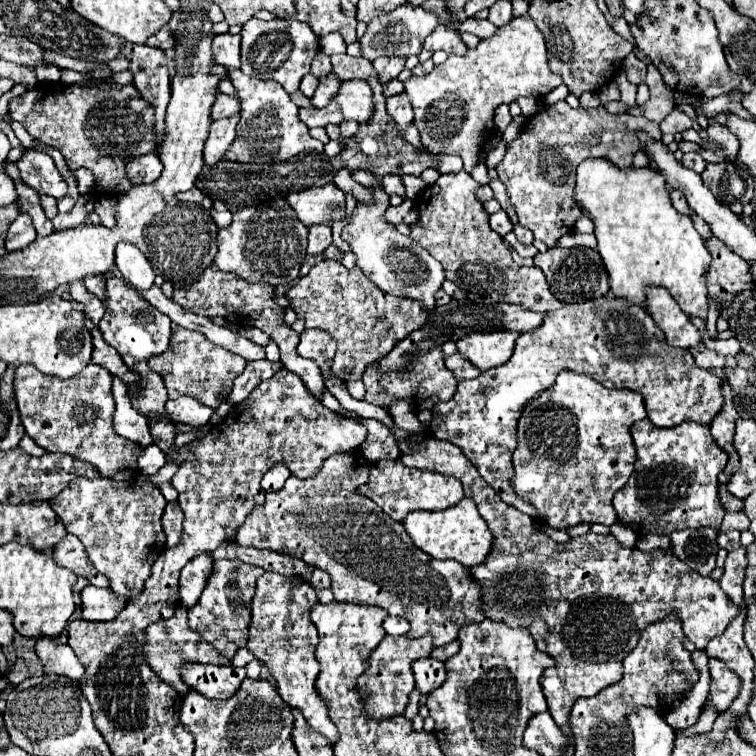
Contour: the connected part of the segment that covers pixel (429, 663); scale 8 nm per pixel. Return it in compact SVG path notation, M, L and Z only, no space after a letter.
M417 659L413 665L413 675L415 675L415 685L417 689L427 695L431 693L433 689L437 689L439 685L445 683L445 665L437 659Z

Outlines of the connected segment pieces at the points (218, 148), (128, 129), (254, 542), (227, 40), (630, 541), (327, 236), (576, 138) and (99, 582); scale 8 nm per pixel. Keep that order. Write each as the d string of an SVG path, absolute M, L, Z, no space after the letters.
M239 113L229 117L229 119L221 119L221 121L211 123L209 137L205 141L205 151L203 151L207 165L215 165L217 161L223 159L227 147L235 139L235 125L237 123L239 123Z
M61 85L61 91L39 91L31 89L25 95L19 95L9 101L9 117L19 121L29 135L39 139L41 143L55 147L63 153L69 169L87 167L95 173L97 189L107 195L119 195L129 191L133 185L125 175L125 165L129 157L121 157L115 151L153 151L155 149L155 109L147 103L133 85Z
M357 451L337 453L323 463L319 475L311 479L295 479L289 477L285 487L277 493L267 493L263 505L255 505L255 509L247 515L245 523L239 527L235 541L245 547L259 547L281 551L285 555L303 559L307 565L319 567L331 577L331 591L337 601L343 603L359 603L359 605L377 605L389 611L389 615L405 617L411 623L407 637L417 639L423 635L433 637L433 647L443 647L457 639L457 633L463 625L483 621L483 603L479 585L467 575L467 567L445 559L437 561L423 551L419 551L411 537L407 535L403 523L393 521L381 507L377 507L371 499L357 493L359 485L367 483L369 477L369 461Z
M215 35L213 39L213 57L217 65L223 67L233 67L239 69L241 61L239 61L239 35Z
M613 523L613 525L611 525L611 535L615 535L621 545L625 545L625 547L635 547L637 535L635 535L635 531L631 531L629 527L623 527L621 523Z
M311 225L309 227L309 247L311 255L323 253L331 245L331 225Z
M565 101L545 105L528 120L521 135L507 145L507 153L497 165L499 179L507 187L519 225L531 229L535 239L543 241L547 247L557 247L559 239L571 233L575 221L581 217L581 211L573 201L577 165L587 157L605 157L615 161L617 167L631 167L635 151L643 149L637 131L645 131L653 141L661 141L663 137L659 125L645 117L627 113L609 115L603 107L571 109Z
M67 535L55 545L53 561L57 565L73 571L77 577L89 579L89 583L95 587L107 587L107 577L103 577L101 573L97 573L91 567L91 561L87 559L87 553L83 551L83 547L75 535Z

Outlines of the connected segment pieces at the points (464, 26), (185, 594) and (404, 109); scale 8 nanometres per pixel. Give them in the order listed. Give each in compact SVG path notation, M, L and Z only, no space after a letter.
M467 19L459 23L459 31L467 31L477 35L479 39L485 39L485 37L491 37L497 31L497 27L487 19Z
M209 553L197 555L191 559L189 565L181 569L181 579L179 579L179 595L181 595L181 605L183 607L193 607L199 599L199 595L205 589L205 583L211 575L213 569L213 557Z
M399 93L395 97L387 99L387 113L395 119L397 127L403 131L409 123L413 123L413 109L411 109L411 101L405 93Z

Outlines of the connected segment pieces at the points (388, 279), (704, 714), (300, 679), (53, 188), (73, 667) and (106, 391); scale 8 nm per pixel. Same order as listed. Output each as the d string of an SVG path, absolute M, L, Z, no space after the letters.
M383 187L371 189L373 201L371 203L357 203L351 213L349 223L343 227L341 237L349 243L351 251L357 257L357 267L385 293L397 297L409 297L421 301L427 309L435 307L435 293L441 289L445 281L443 265L433 259L419 243L415 243L409 235L401 235L395 225L385 221L385 211L389 207L389 195Z
M706 703L704 711L702 710L698 722L693 727L687 729L679 729L677 735L691 736L700 733L709 732L712 729L713 723L719 714L713 709L711 703Z
M265 573L257 581L257 591L251 607L251 631L247 649L269 667L279 695L287 705L299 709L307 723L323 733L331 743L339 739L337 727L327 715L327 703L315 691L315 679L319 675L319 663L315 659L317 629L309 621L311 607L319 603L317 593L299 577L283 577L277 573Z
M27 149L17 161L17 167L23 181L39 195L51 195L55 199L63 199L67 195L67 183L47 153Z
M41 637L35 643L35 653L39 655L39 659L45 667L45 673L65 675L75 681L79 681L83 677L85 669L69 645L57 643L55 639L49 639L49 637Z
M89 363L71 379L45 375L33 365L17 367L15 397L27 435L45 451L69 453L75 459L93 463L103 477L129 481L137 475L137 459L141 457L143 447L115 433L115 401L111 385L113 375L95 363Z

